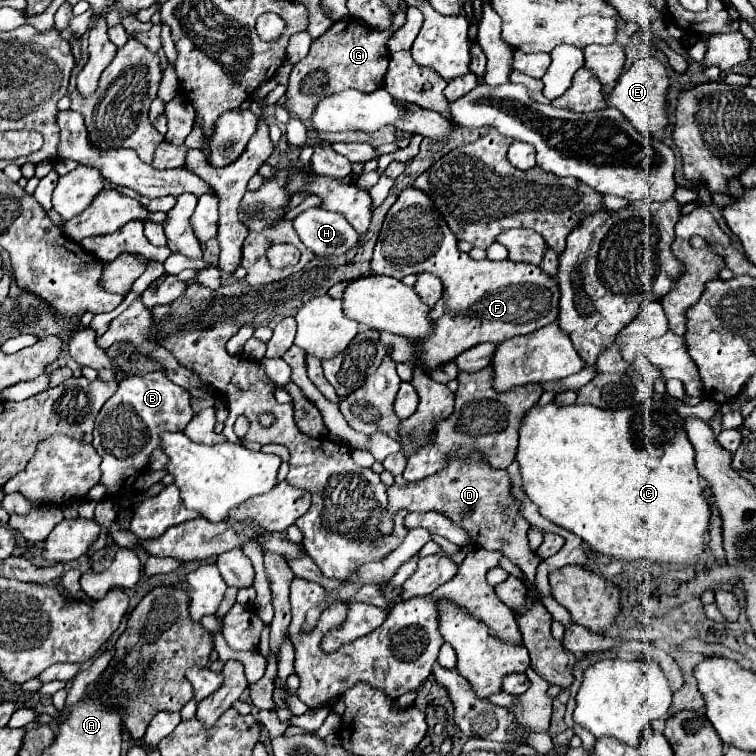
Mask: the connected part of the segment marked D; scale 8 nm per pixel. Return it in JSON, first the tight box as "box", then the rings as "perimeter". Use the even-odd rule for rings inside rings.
{"box":[387,454,541,584],"perimeter":[[[475,454],[471,456],[471,460],[451,460],[441,472],[417,484],[409,484],[405,488],[393,484],[391,488],[387,488],[387,494],[391,498],[389,512],[395,512],[399,508],[407,508],[411,512],[443,512],[459,528],[467,530],[477,546],[503,552],[515,566],[521,568],[525,582],[535,584],[535,574],[541,558],[529,548],[527,530],[531,524],[519,514],[519,502],[509,494],[507,470],[495,470]]]}

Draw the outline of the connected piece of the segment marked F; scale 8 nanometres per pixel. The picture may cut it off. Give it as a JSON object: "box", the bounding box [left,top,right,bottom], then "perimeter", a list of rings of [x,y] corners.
{"box":[371,188,559,368],"perimeter":[[[405,188],[389,208],[377,238],[371,274],[405,278],[407,274],[431,272],[443,282],[443,296],[431,308],[435,332],[421,346],[421,368],[451,362],[457,354],[481,342],[503,342],[507,338],[535,332],[559,316],[557,280],[539,266],[515,264],[511,260],[475,262],[457,250],[457,238],[435,210],[431,198],[415,188]]]}

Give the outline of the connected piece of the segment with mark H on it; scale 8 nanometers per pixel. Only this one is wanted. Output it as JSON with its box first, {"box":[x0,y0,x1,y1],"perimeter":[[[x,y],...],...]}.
{"box":[293,206,359,254],"perimeter":[[[319,206],[309,208],[305,212],[301,212],[299,216],[293,218],[293,228],[297,232],[297,236],[301,238],[301,242],[313,250],[315,254],[343,254],[349,248],[353,248],[359,240],[359,234],[349,226],[349,222],[337,214],[337,212],[327,212]]]}

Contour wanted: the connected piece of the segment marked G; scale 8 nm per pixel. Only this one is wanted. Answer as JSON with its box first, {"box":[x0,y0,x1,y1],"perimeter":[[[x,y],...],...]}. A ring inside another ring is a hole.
{"box":[285,10,405,122],"perimeter":[[[399,10],[393,20],[391,30],[373,30],[361,20],[349,16],[339,22],[335,22],[323,36],[313,40],[309,54],[297,62],[291,70],[289,86],[285,92],[285,110],[291,116],[297,116],[301,122],[311,120],[311,112],[315,112],[315,104],[323,100],[325,96],[333,92],[341,92],[345,88],[357,88],[361,92],[375,92],[383,86],[383,76],[387,72],[389,64],[389,50],[387,50],[387,40],[393,30],[403,26],[405,22],[405,12]],[[361,84],[361,88],[357,86]]]}

